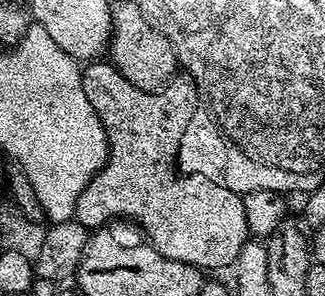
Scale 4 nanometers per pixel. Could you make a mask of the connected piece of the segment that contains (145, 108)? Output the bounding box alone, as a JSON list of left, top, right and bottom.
[75,60,251,272]

